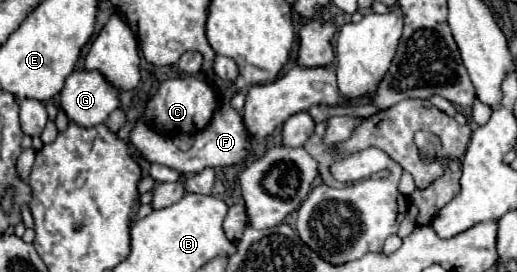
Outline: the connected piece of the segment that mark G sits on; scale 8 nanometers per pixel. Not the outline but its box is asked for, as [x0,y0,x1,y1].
[59,71,117,127]

